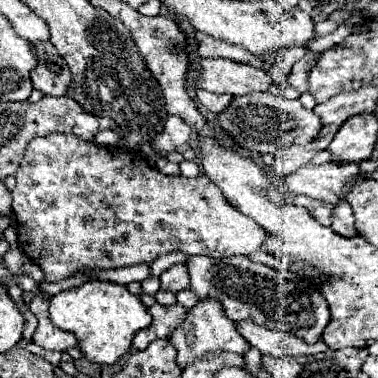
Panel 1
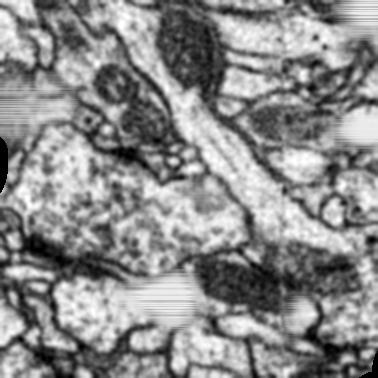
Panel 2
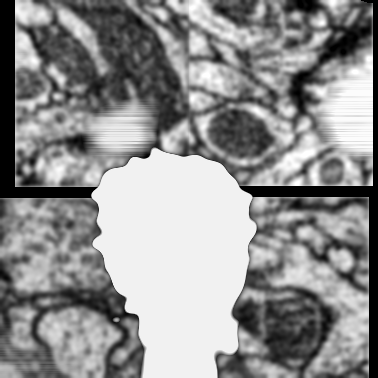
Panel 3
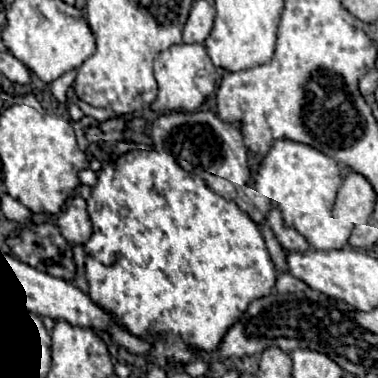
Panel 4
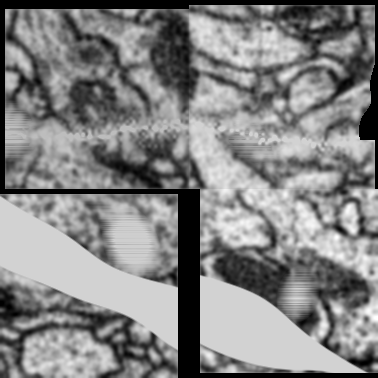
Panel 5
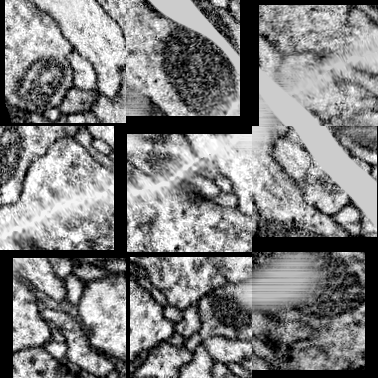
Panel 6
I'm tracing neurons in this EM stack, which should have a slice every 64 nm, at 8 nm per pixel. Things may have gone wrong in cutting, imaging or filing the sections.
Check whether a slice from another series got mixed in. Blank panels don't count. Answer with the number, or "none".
4

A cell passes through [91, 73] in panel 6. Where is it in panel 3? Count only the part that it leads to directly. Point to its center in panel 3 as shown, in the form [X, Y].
[27, 13]

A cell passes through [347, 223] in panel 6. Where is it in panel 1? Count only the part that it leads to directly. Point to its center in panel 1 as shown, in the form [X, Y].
[344, 223]

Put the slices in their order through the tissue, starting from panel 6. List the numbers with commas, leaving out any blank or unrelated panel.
6, 2, 5, 1, 3

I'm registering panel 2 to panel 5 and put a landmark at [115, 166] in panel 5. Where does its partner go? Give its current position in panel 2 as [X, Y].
[110, 151]

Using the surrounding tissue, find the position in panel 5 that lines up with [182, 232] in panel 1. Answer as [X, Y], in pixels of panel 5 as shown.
[170, 246]

